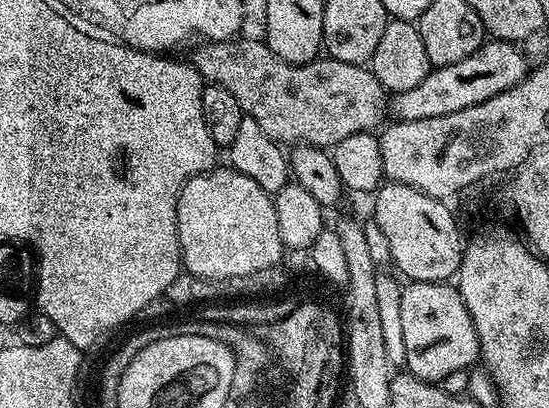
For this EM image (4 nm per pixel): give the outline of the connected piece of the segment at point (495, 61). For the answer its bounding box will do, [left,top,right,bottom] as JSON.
[391,40,530,122]

